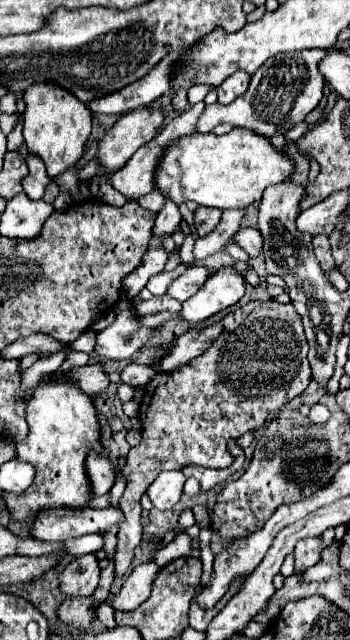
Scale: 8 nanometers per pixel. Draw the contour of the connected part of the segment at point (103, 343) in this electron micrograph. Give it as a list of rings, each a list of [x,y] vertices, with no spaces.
[[[121,300],[117,304],[115,322],[97,334],[95,354],[107,360],[131,358],[139,348],[153,336],[157,328],[145,328],[137,322],[137,316],[131,312],[131,300]]]

